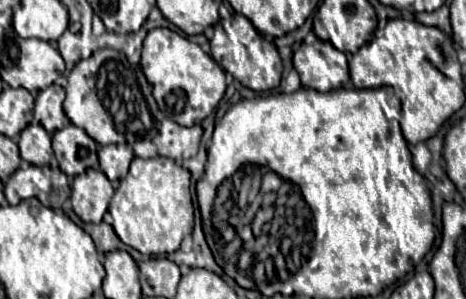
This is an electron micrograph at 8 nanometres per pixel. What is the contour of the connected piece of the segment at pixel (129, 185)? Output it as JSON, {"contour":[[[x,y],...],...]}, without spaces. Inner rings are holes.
{"contour":[[[133,158],[129,174],[111,198],[109,212],[113,216],[113,230],[127,246],[145,256],[171,254],[181,240],[193,232],[193,202],[191,202],[191,172],[177,166],[173,160]]]}

